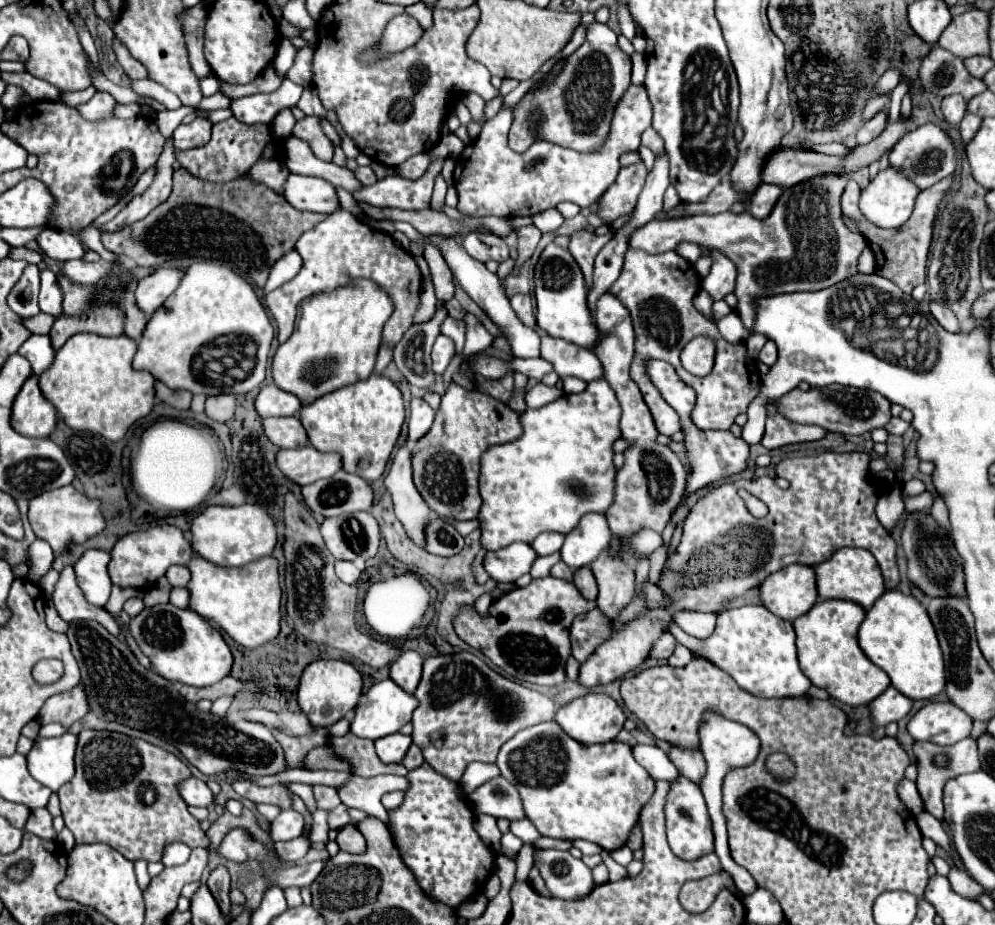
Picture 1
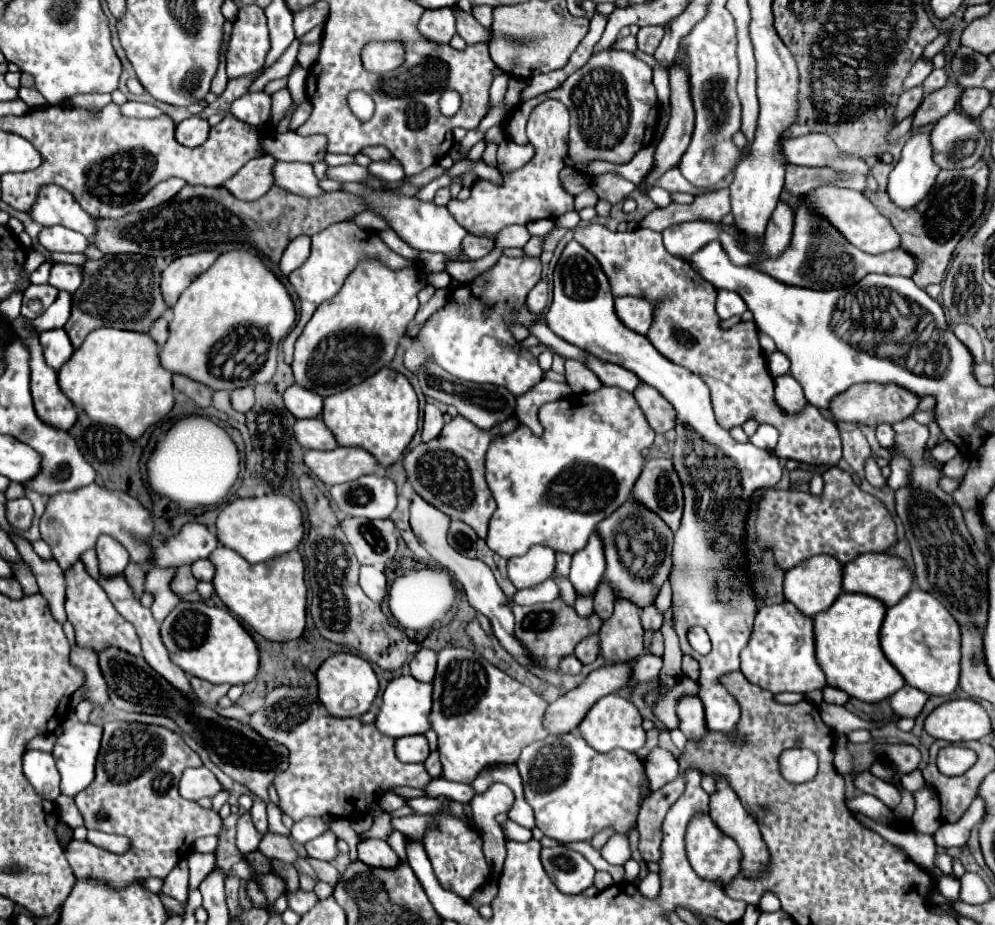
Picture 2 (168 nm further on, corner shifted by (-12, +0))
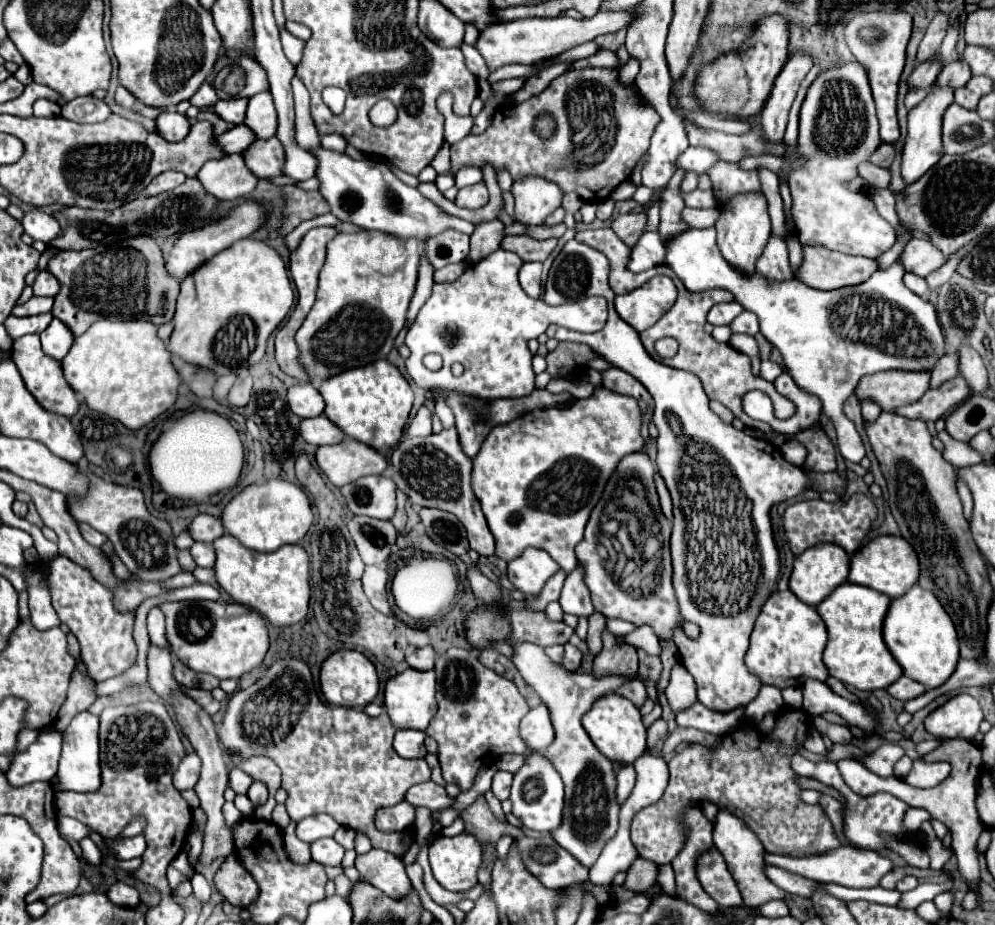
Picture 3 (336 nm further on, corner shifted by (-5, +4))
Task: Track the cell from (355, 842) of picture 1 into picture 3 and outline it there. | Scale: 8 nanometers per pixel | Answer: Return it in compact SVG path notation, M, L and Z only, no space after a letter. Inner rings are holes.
M371 849L369 853L357 855L355 867L363 879L393 899L401 899L411 891L411 881L405 875L403 861L389 851Z

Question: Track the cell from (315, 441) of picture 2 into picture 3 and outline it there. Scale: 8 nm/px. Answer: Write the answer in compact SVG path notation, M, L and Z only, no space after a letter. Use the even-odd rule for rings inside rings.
M319 415L313 419L301 419L299 431L301 431L301 437L315 447L339 443L343 439L343 433L325 415Z

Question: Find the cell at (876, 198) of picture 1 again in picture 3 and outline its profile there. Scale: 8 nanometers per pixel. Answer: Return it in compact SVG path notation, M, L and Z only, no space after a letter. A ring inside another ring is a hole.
M933 87L931 93L915 107L909 111L909 125L907 125L907 137L901 153L901 179L911 185L917 181L923 173L927 173L943 155L943 145L941 145L941 117L945 109L953 103L953 89L945 87Z

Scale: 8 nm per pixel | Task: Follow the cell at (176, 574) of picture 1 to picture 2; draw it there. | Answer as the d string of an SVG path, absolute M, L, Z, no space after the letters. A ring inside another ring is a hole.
M200 559L192 563L192 573L198 581L212 581L214 579L214 565L210 559Z

